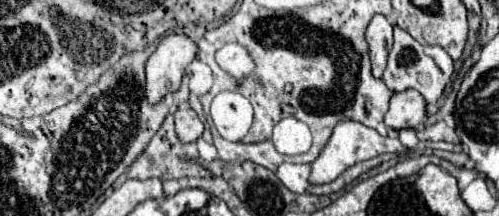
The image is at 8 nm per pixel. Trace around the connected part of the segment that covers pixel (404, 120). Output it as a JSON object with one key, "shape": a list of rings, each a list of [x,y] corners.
{"shape":[[[408,88],[396,92],[390,100],[390,110],[386,112],[386,126],[394,130],[416,128],[426,120],[426,102],[420,92]]]}

